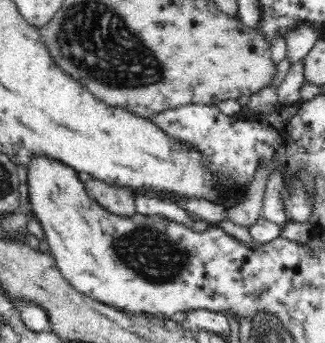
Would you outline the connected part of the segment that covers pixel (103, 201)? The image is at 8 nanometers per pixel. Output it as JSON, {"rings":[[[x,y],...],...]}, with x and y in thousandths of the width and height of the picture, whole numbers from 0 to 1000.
{"rings":[[[283,519],[258,534],[265,560],[317,609],[372,633],[403,633],[418,618],[412,563],[391,548],[329,539]]]}

